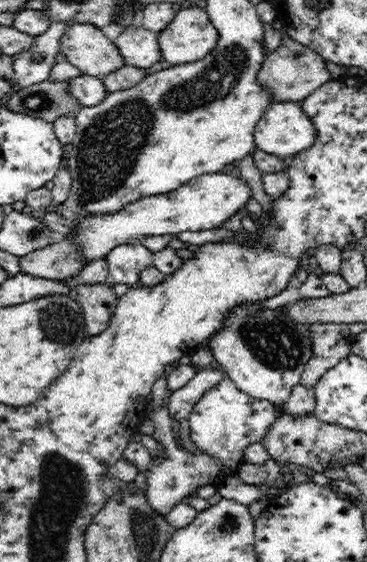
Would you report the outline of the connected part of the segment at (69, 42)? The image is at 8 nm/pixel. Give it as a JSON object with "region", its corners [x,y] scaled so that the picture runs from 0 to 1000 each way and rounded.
{"region":[[[199,41],[172,59],[163,93],[226,133],[275,137],[338,116],[319,80],[248,41]]]}

